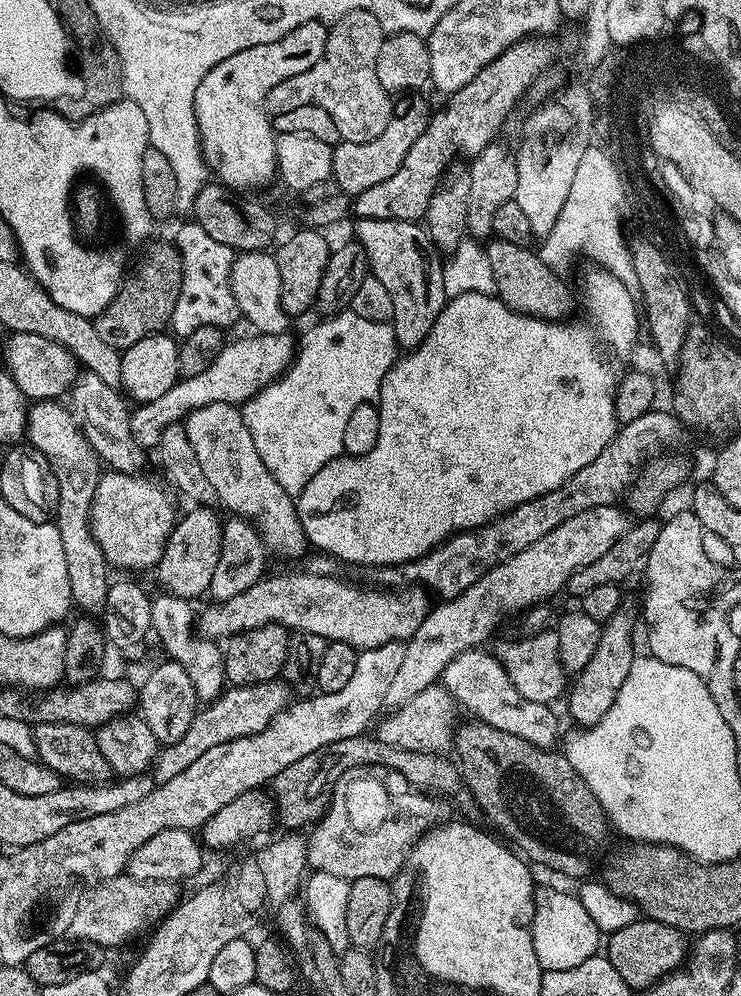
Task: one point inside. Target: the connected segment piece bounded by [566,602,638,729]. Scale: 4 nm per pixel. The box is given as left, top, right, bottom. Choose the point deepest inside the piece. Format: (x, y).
(597, 684)

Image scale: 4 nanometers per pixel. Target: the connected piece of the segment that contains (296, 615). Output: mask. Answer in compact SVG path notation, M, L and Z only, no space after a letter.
M307 571L292 572L289 576L265 575L250 590L236 594L234 598L209 603L209 608L198 616L199 635L217 642L227 641L229 636L239 632L261 628L267 624L281 624L293 633L318 634L326 641L346 642L357 650L382 646L395 640L405 642L410 639L430 609L429 593L419 586L405 586L399 590L381 590L379 587L355 588L352 584L336 576L315 576Z

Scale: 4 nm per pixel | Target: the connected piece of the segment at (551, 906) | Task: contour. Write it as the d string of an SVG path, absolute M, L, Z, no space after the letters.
M537 887L534 898L534 918L532 919L532 941L534 942L534 954L538 958L541 969L544 972L554 970L574 970L586 962L586 958L597 955L599 946L602 944L602 933L598 926L594 926L594 921L590 919L590 913L582 906L579 895L563 892L560 888Z

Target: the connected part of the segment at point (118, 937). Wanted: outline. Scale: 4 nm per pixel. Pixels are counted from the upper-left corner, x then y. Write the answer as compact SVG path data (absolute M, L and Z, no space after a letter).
M127 874L118 875L113 880L102 880L81 900L67 935L73 940L89 940L105 950L112 950L126 943L131 936L147 933L159 924L178 903L176 888L172 882L135 880Z

